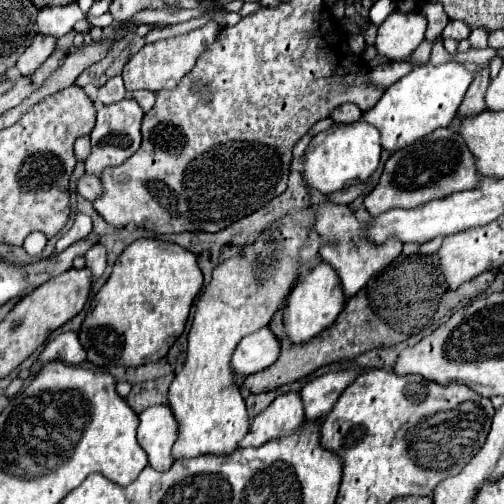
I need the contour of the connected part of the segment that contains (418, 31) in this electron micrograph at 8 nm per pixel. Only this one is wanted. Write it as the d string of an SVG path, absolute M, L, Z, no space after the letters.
M392 12L380 26L376 34L376 50L388 62L406 60L424 40L426 20L422 14Z

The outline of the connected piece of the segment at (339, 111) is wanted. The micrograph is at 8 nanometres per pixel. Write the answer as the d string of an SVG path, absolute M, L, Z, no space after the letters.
M344 104L344 106L336 108L336 112L332 112L330 118L332 118L334 122L338 122L338 124L356 122L356 120L362 118L362 110L360 110L358 106L354 106L354 104Z

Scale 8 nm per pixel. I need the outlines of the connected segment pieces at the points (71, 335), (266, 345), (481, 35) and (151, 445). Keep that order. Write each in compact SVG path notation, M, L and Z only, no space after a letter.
M64 332L58 334L56 338L52 338L44 352L38 356L38 364L48 364L52 360L58 362L66 362L66 364L80 364L86 360L86 352L78 342L78 334L76 332Z
M260 328L248 338L242 338L232 356L232 372L234 374L254 374L268 368L278 358L280 346L270 328Z
M472 30L470 36L468 36L468 42L472 44L472 48L486 48L486 38L488 38L488 32L486 30Z
M150 406L138 414L138 444L148 454L148 462L158 472L166 472L172 466L172 444L178 436L178 424L170 406Z

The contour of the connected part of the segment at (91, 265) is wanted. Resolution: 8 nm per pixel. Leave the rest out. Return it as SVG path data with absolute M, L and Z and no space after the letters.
M96 244L92 252L86 252L86 268L92 272L92 280L98 280L106 268L106 250L102 244Z

